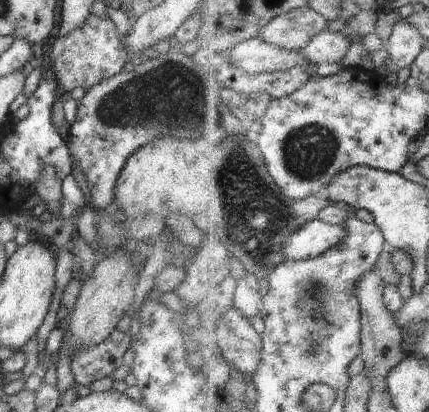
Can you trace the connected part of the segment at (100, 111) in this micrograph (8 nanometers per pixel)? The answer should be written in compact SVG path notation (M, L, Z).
M185 49L182 52L168 51L153 59L142 60L140 64L134 66L133 70L129 72L121 71L117 75L102 79L100 82L93 84L86 91L84 96L77 101L76 115L74 121L69 124L67 132L68 139L65 142L71 161L76 163L76 166L81 170L84 178L86 178L86 184L88 185L90 193L89 197L91 198L91 206L96 209L104 210L109 210L111 208L110 203L113 202L113 190L115 189L116 177L120 169L124 166L126 158L128 158L129 154L132 154L132 151L152 141L153 138L157 136L172 137L174 139L200 139L212 136L217 139L218 144L229 136L251 136L250 131L247 129L247 121L236 116L236 114L228 108L228 104L224 102L222 98L222 91L225 91L225 88L220 84L220 80L216 78L216 70L214 70L214 78L208 78L208 70L202 70L202 68L197 65L195 53L189 49Z

